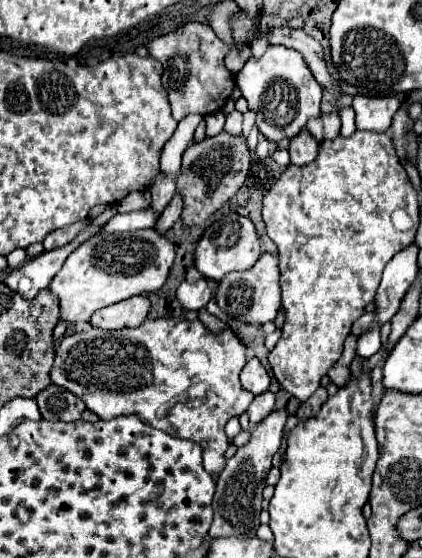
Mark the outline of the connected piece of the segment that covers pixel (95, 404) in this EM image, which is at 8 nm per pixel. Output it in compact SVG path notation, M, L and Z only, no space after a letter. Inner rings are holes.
M146 319L136 329L104 331L96 327L84 327L82 333L74 333L62 339L56 349L56 361L52 367L52 383L72 391L82 397L86 407L94 411L100 419L108 421L118 415L138 415L144 423L162 429L178 439L194 441L204 451L204 469L208 473L220 475L226 467L228 437L224 425L230 417L242 415L252 403L254 395L240 385L240 371L246 365L246 347L234 335L232 329L224 333L210 333L198 319ZM196 383L206 383L206 393L202 397L190 397L188 389Z

